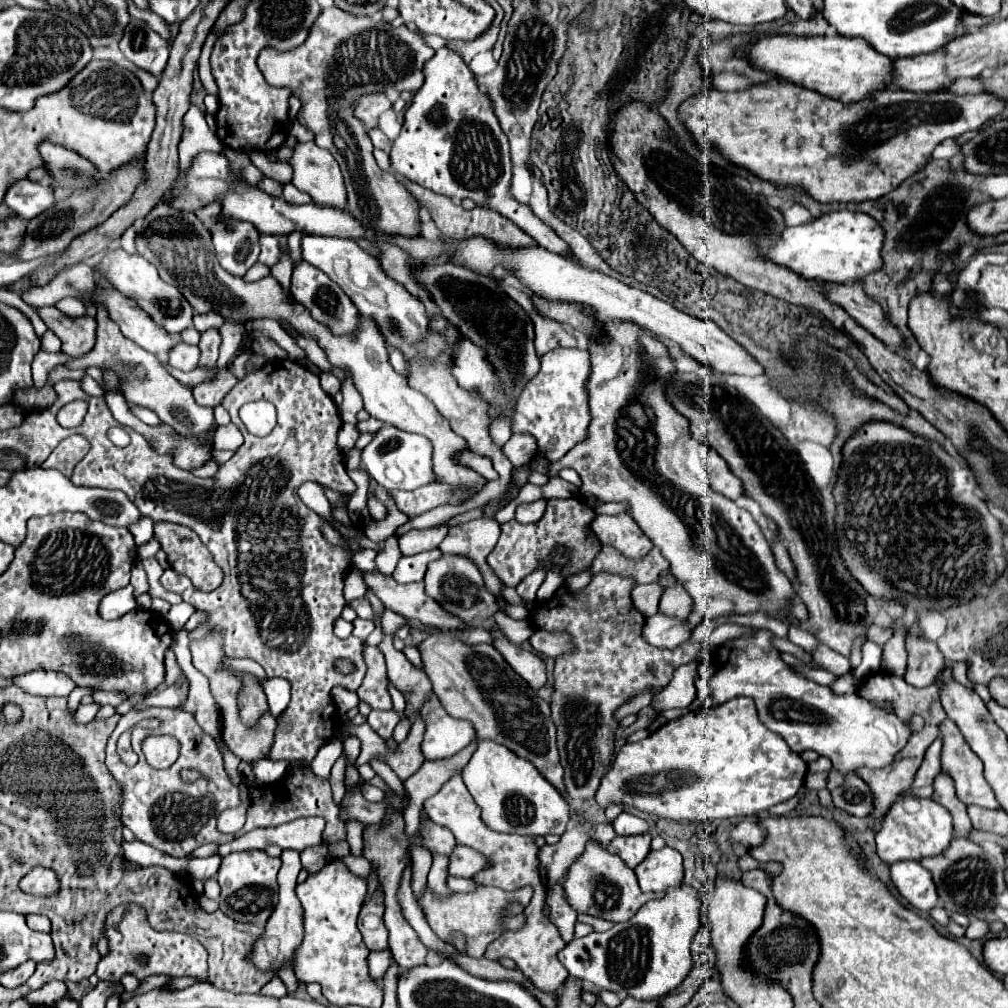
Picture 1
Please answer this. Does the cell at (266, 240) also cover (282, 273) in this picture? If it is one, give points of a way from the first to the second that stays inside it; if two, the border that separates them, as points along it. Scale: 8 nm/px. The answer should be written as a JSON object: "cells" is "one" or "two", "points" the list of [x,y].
{"cells":"two","points":[[271,268],[273,268],[273,265],[275,265],[275,263],[279,262],[279,259],[282,259],[283,250],[282,246],[280,246],[278,236]]}

